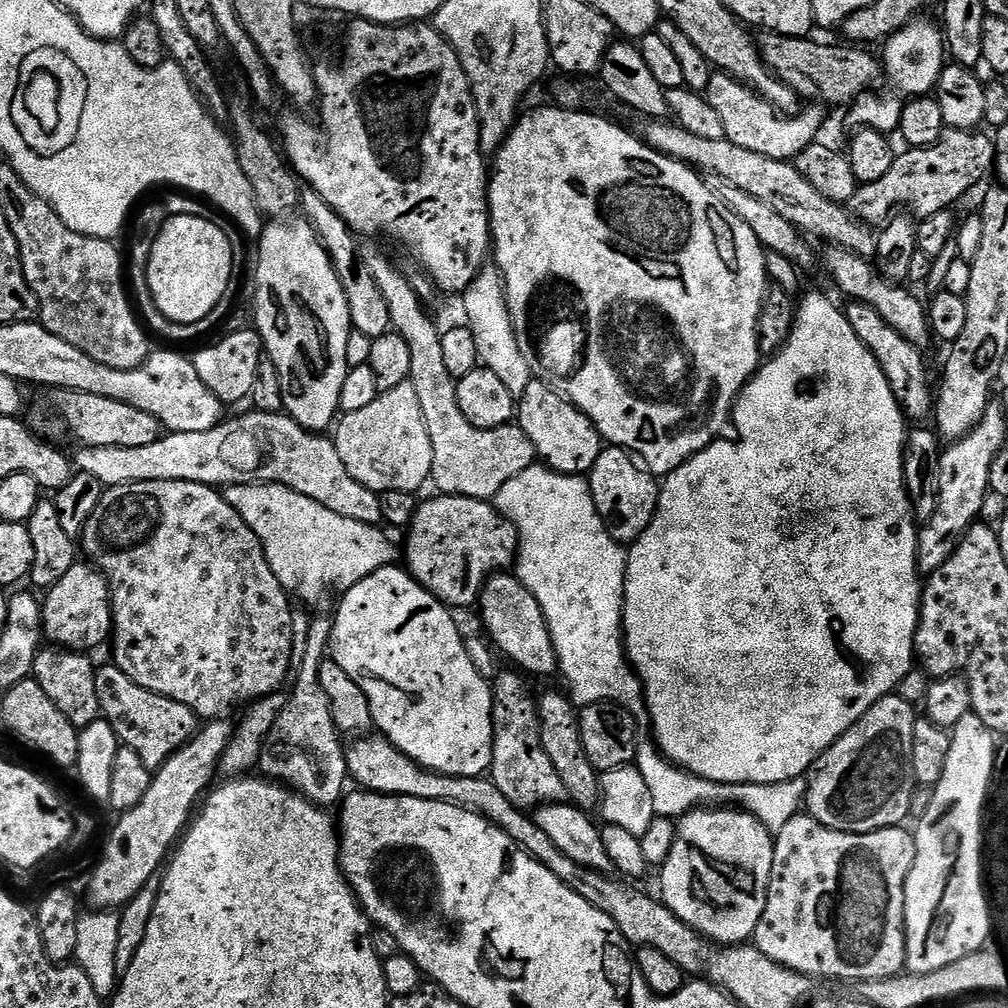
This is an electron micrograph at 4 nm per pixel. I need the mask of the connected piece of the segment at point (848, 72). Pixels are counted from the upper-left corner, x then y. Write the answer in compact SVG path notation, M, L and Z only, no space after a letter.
M764 34L761 37L758 40L758 47L760 59L764 61L764 65L786 86L793 88L797 96L803 98L805 101L819 102L824 106L829 106L828 104L844 104L844 106L848 106L851 105L857 96L862 96L865 92L869 91L876 79L881 79L881 61L877 57L875 60L868 53L871 51L865 50L863 47L844 46L848 48L839 48L836 44L819 44L818 41L812 40L813 38L805 38L803 36Z

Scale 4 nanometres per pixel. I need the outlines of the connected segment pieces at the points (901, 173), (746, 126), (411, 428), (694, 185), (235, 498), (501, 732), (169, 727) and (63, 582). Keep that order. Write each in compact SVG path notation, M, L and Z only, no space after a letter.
M945 130L934 146L901 151L894 166L890 166L890 171L883 178L878 178L878 182L859 185L855 189L857 192L846 200L848 211L869 226L883 225L897 211L896 207L907 210L916 218L949 211L953 207L951 204L958 203L984 175L992 172L992 136L983 136L982 133L980 130Z
M719 70L711 73L706 99L710 102L710 106L714 106L718 118L722 118L725 140L734 142L734 146L754 150L754 154L766 154L766 158L775 160L795 161L796 155L806 150L806 146L817 143L816 135L824 124L823 107L808 106L799 114L792 114L785 118L758 93Z
M410 382L382 392L362 410L343 413L335 425L334 439L346 470L372 492L402 490L416 494L424 483L429 483L432 475L430 434L426 430L426 418L422 418L418 394Z
M549 106L529 116L521 115L504 143L496 149L496 169L491 169L488 182L490 244L494 249L494 264L504 280L504 293L514 334L518 338L518 350L522 350L522 358L526 358L532 367L533 377L542 378L565 400L582 410L609 445L635 454L653 476L663 478L725 435L724 427L729 427L732 407L740 399L742 389L760 369L758 318L760 307L770 292L764 257L766 250L758 242L754 230L750 230L742 218L733 214L705 186L697 169L689 168L671 156L663 156L648 147L639 135L631 136L626 129L611 124L606 117L595 116L588 111L567 112L564 108Z
M233 484L225 487L223 493L230 506L242 514L246 526L258 534L274 578L278 578L285 592L297 592L305 605L318 603L335 588L343 594L380 568L397 563L397 545L396 548L392 545L383 527L342 518L342 514L318 506L306 494L298 494L281 484Z
M501 671L492 684L492 767L490 779L514 802L514 806L525 810L535 810L546 804L558 804L565 799L562 778L558 778L558 770L554 770L554 762L546 758L546 750L542 750L540 741L540 716L536 712L534 692L528 689L529 681L519 671Z
M107 663L95 669L100 716L112 727L121 745L134 750L134 754L142 758L147 768L160 768L174 753L180 751L186 741L196 735L196 713L190 710L190 706L182 706L182 702L174 702L162 694L154 694L138 686L138 682L126 678L126 674L122 674L115 663Z
M77 562L58 578L54 587L47 589L43 597L42 618L44 635L49 645L69 652L87 653L88 648L96 648L113 635L112 595L108 589L108 579L87 562Z

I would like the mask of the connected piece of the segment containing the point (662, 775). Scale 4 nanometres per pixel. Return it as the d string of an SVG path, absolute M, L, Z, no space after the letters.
M641 739L636 745L634 766L642 774L642 779L650 789L650 798L654 801L657 816L676 822L680 817L695 812L698 808L731 806L733 809L749 812L751 816L758 818L758 822L762 822L762 826L766 826L769 832L775 834L782 830L782 826L786 826L786 822L790 822L790 818L801 815L805 807L808 782L804 776L773 784L716 784L673 764L656 747L655 739L647 739Z

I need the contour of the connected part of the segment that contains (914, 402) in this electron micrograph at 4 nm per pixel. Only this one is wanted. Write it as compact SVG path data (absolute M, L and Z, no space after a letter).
M855 302L847 306L849 308L846 308L846 315L854 334L858 334L858 338L867 346L870 354L874 354L878 366L882 366L882 374L886 382L890 382L890 390L894 390L894 398L905 417L909 421L916 420L912 422L927 421L924 419L927 416L929 419L934 412L934 390L928 386L928 374L924 366L925 353L910 342L906 342L906 338L902 338L902 334L898 334L894 326L885 322L882 314L878 314L878 310Z

